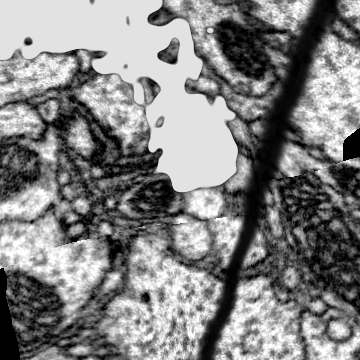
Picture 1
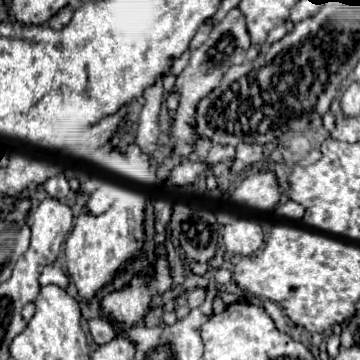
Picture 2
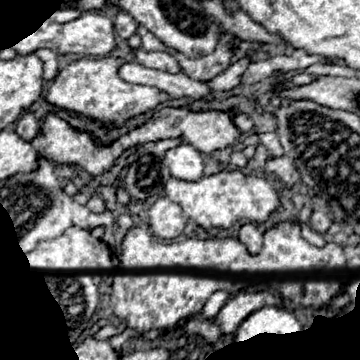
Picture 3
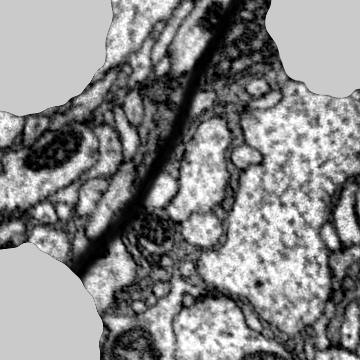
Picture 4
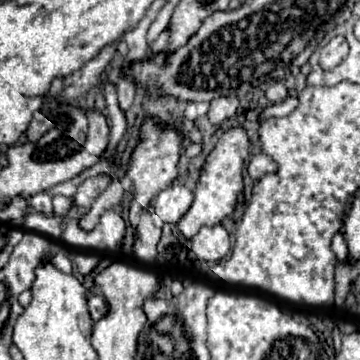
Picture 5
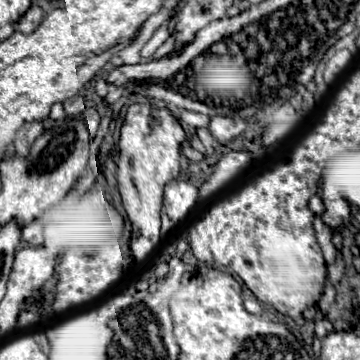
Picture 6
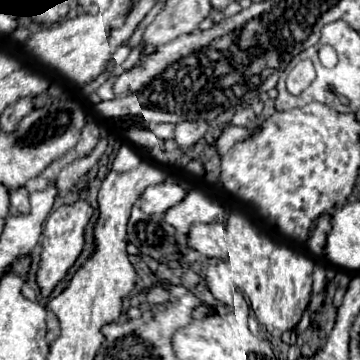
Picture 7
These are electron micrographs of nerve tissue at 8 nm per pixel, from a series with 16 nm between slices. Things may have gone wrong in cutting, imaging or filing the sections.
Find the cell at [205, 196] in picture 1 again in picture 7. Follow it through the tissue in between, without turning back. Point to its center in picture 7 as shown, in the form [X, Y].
[156, 200]

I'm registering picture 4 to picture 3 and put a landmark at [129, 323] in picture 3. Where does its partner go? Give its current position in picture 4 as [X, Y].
[310, 322]

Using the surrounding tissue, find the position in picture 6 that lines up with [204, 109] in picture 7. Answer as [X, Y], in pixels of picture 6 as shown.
[240, 106]

